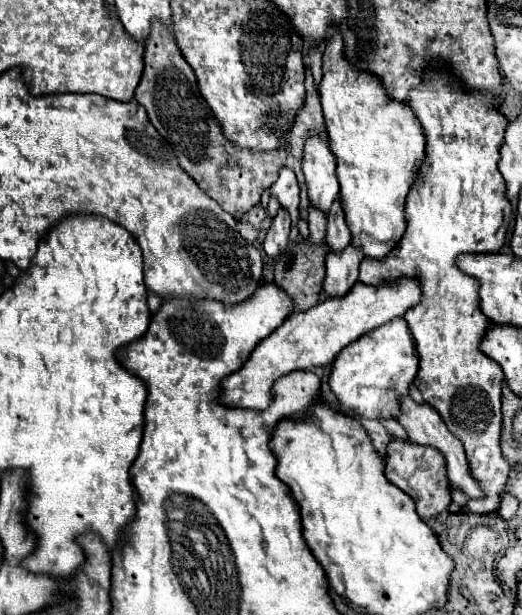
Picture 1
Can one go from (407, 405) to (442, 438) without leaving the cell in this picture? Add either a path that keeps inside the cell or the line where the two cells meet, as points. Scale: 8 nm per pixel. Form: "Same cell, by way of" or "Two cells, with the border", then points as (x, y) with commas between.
Same cell, by way of (423, 420)

